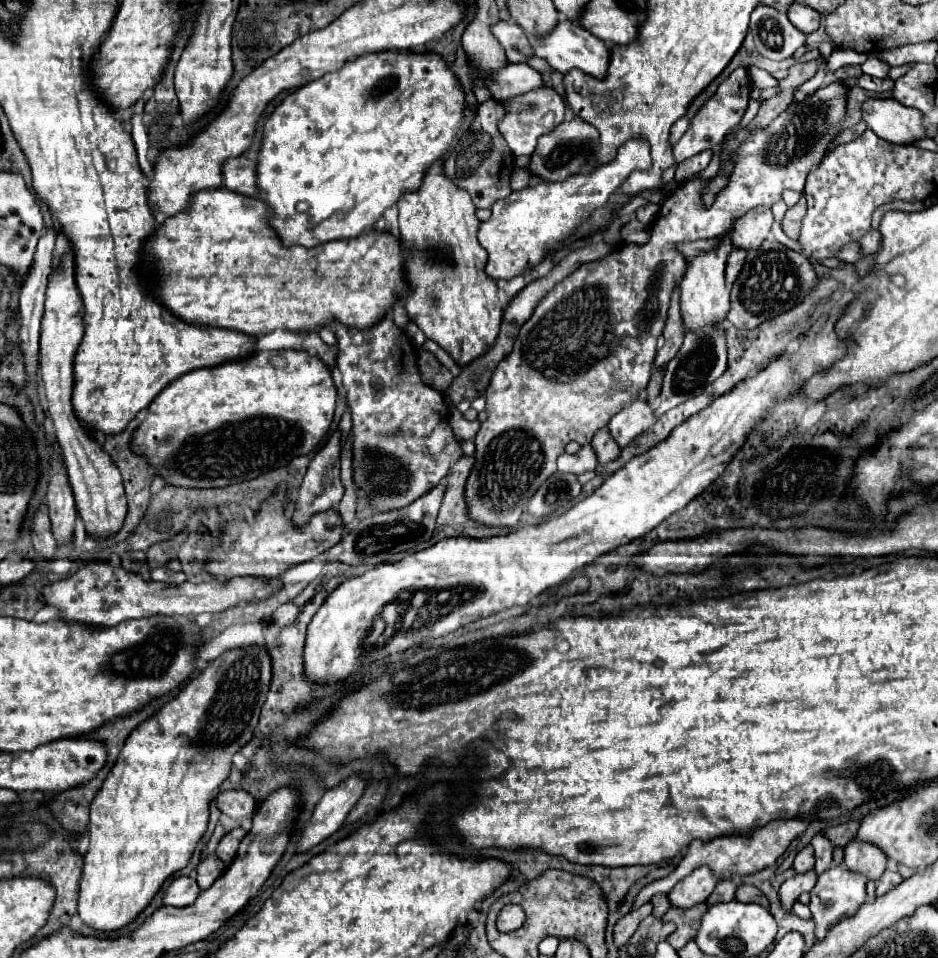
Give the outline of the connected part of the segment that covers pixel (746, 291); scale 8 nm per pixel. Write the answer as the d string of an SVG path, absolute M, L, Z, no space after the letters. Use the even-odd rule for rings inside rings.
M767 239L759 249L747 251L745 265L731 287L731 311L727 321L737 329L755 329L767 319L797 307L813 291L813 287L817 287L817 283L813 263L803 257L803 253Z

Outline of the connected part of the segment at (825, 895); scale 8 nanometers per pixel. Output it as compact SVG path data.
M831 867L819 877L815 889L811 889L811 903L809 903L809 909L813 913L813 921L815 921L817 939L823 939L833 925L837 925L839 921L843 921L847 917L853 917L857 913L857 909L867 899L865 883L867 883L867 879L863 875L851 873L845 867Z

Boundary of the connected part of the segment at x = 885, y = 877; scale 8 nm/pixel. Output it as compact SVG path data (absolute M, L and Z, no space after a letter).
M885 869L885 873L881 875L879 883L877 883L877 895L883 895L901 883L901 875L897 871L889 871Z

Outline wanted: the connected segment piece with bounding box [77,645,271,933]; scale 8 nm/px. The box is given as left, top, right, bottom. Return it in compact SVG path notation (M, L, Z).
M251 645L247 649L233 649L233 651L225 651L221 657L217 657L215 661L211 661L211 665L207 669L203 669L197 677L193 677L177 697L173 697L171 701L167 701L151 719L147 719L145 723L141 723L137 729L131 731L131 735L127 737L127 743L121 751L121 755L117 757L113 769L109 771L103 787L99 789L95 801L91 803L91 821L89 821L89 849L85 855L85 863L83 863L83 873L81 873L81 891L79 891L79 917L81 921L101 933L113 933L119 931L127 925L131 925L137 915L151 903L151 899L157 895L157 891L161 889L161 885L177 871L181 871L183 867L187 867L199 839L203 837L203 833L207 831L207 821L209 821L209 803L213 799L213 795L217 793L219 785L229 777L231 773L231 759L233 755L251 741L253 731L257 727L259 721L259 711L261 705L265 701L269 683L271 683L271 659L267 657L267 649L263 645Z

